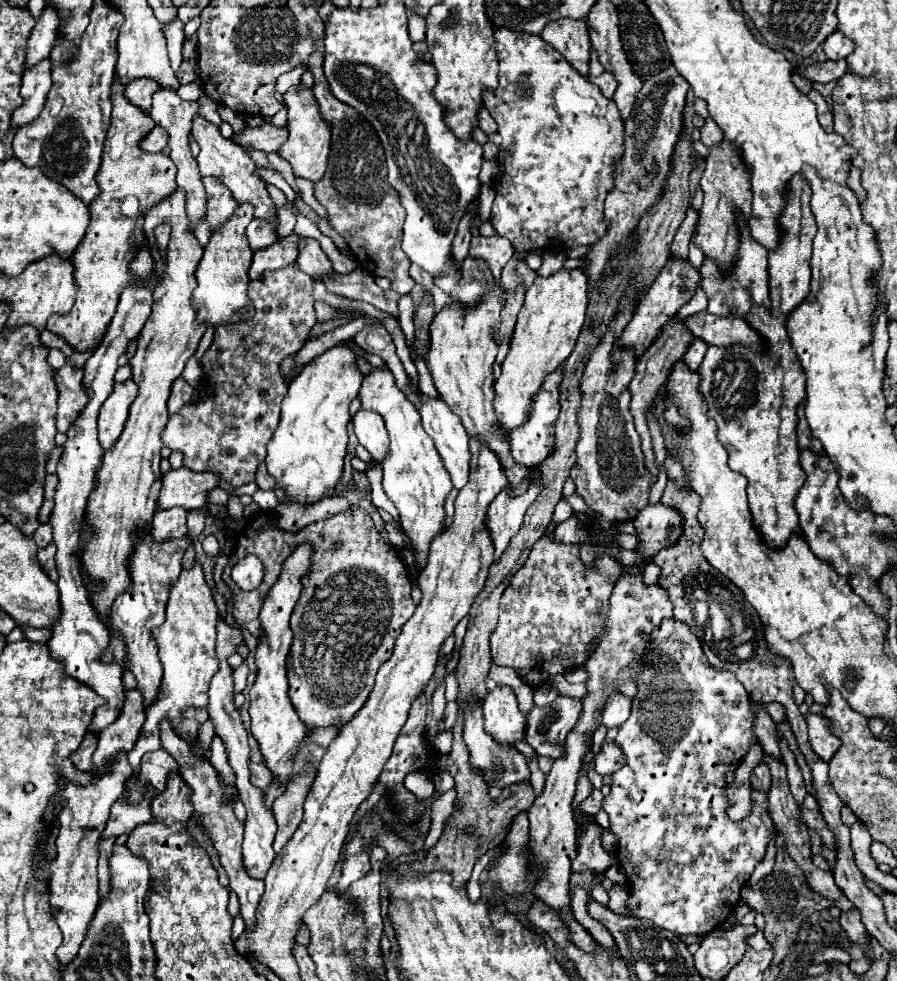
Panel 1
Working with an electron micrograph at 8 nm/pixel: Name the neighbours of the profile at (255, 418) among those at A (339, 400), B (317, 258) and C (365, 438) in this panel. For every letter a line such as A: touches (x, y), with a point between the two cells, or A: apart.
A: touches (278, 422)
B: touches (303, 271)
C: apart

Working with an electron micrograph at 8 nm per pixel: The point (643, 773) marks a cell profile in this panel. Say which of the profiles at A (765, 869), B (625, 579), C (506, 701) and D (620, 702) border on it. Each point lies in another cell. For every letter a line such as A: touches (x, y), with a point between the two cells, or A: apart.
A: touches (762, 859)
B: touches (648, 647)
C: apart
D: touches (629, 715)

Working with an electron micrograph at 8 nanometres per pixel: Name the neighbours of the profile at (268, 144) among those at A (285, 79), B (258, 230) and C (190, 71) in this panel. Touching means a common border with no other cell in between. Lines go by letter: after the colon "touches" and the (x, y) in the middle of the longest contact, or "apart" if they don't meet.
A: apart
B: apart
C: apart

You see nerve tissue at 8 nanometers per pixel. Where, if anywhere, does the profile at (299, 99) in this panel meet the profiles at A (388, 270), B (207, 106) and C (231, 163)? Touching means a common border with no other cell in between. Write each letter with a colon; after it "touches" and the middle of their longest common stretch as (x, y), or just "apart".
A: touches (329, 149)
B: apart
C: apart

